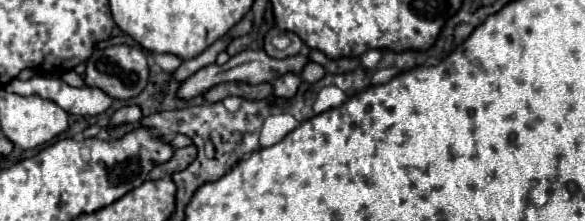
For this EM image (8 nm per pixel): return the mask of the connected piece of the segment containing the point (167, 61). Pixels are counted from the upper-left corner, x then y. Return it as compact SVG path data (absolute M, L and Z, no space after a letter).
M148 52L152 58L155 58L155 62L165 70L165 72L173 72L179 64L181 64L181 60L177 58L177 56L171 56L171 54L155 54Z

